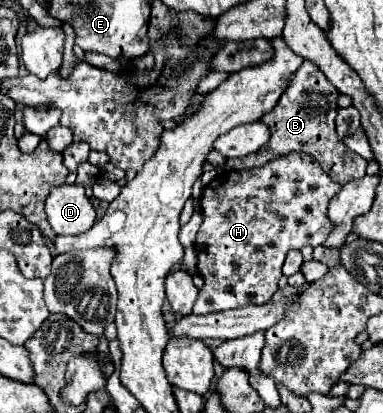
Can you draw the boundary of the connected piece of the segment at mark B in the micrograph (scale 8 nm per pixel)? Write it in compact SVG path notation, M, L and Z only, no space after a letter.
M304 62L298 68L296 76L292 78L290 86L284 90L284 94L278 100L278 104L274 106L274 110L262 116L262 122L270 128L270 134L272 134L268 144L246 158L226 160L226 168L236 168L236 170L258 168L258 166L270 162L272 156L280 156L286 152L306 152L338 184L346 184L350 180L362 178L366 174L366 160L362 156L358 156L356 152L350 152L336 136L334 118L338 112L338 104L336 104L338 96L340 96L338 90L320 72L320 68L316 64Z

